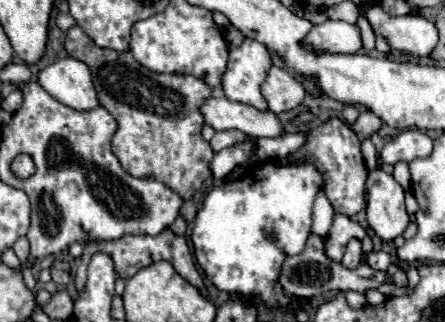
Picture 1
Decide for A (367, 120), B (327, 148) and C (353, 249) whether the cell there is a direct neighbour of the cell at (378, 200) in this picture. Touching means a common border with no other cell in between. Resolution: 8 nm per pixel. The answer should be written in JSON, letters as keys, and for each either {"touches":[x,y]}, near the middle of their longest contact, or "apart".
{"A":"apart","B":{"touches":[366,190]},"C":"apart"}

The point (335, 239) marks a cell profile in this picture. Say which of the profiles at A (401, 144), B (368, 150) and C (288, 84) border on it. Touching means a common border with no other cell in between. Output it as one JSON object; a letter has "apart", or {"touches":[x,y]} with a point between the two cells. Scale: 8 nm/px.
{"A":"apart","B":"apart","C":"apart"}

